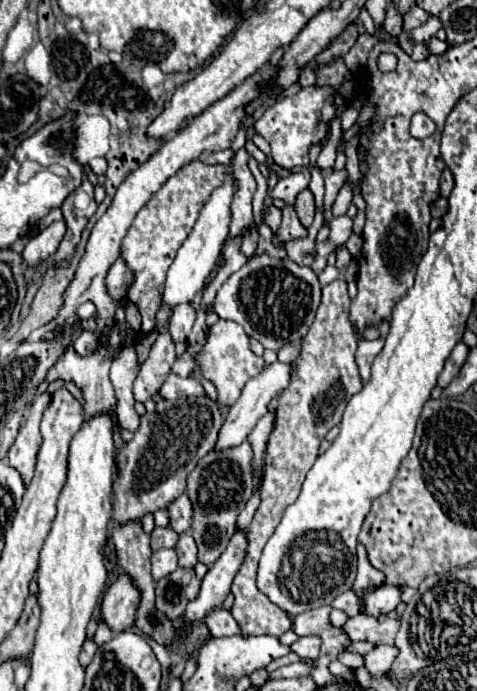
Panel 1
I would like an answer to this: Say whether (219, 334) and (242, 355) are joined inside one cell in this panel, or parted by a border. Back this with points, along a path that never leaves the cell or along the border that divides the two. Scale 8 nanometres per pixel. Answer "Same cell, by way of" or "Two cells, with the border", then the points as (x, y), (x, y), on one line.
Same cell, by way of (235, 340)

